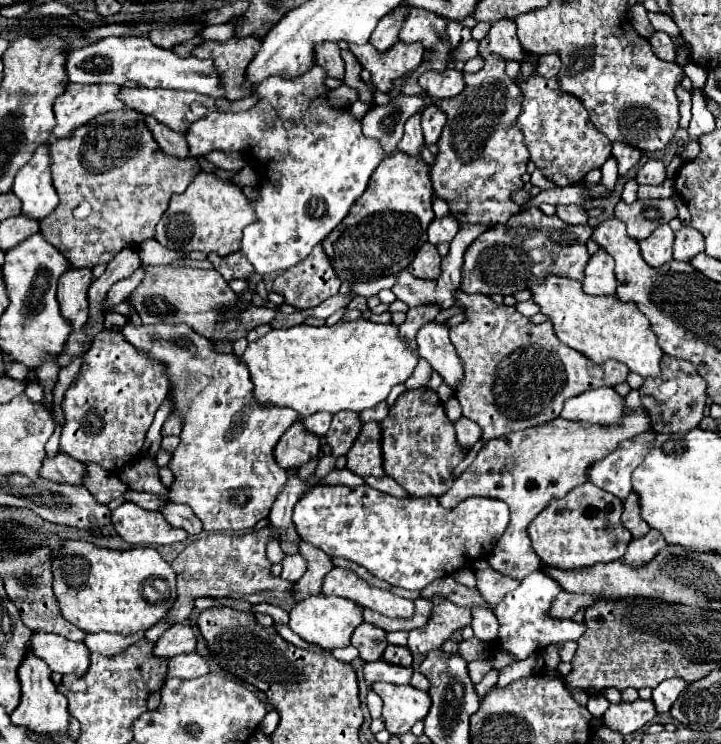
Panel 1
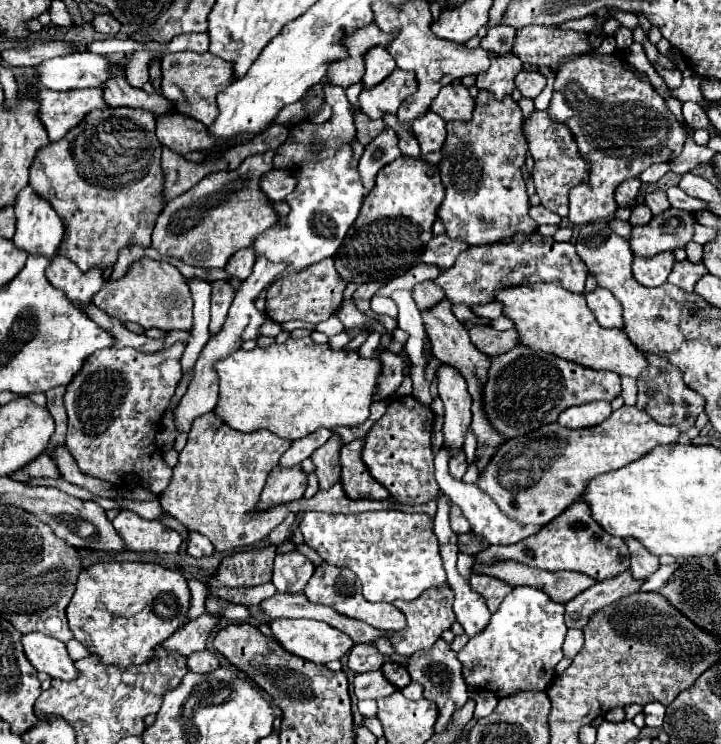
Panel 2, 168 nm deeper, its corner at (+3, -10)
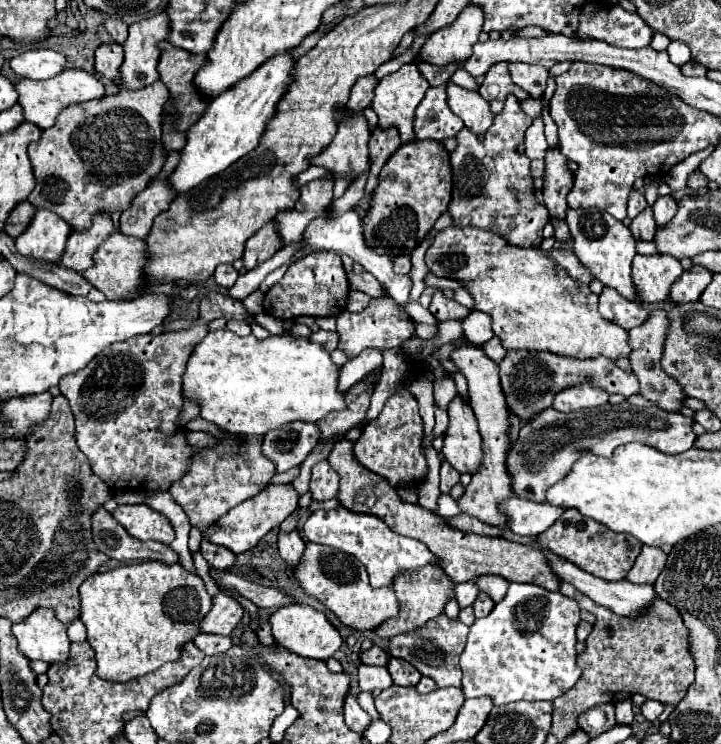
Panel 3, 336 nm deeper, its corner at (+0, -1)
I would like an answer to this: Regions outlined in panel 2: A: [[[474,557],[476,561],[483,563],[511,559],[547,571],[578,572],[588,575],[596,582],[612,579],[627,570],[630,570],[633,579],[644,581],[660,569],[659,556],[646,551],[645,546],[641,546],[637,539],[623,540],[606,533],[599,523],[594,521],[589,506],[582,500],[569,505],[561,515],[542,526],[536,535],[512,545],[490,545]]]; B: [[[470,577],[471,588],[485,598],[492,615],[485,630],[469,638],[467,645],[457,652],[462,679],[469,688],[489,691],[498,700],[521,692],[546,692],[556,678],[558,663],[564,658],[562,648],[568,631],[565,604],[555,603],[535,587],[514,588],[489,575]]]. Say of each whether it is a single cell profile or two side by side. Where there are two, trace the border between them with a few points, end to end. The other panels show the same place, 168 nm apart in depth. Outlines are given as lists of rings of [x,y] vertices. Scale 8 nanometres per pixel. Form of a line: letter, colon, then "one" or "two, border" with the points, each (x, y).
A: two, border (625, 540), (624, 542), (629, 552), (630, 569)
B: two, border (513, 587), (501, 601), (492, 614)

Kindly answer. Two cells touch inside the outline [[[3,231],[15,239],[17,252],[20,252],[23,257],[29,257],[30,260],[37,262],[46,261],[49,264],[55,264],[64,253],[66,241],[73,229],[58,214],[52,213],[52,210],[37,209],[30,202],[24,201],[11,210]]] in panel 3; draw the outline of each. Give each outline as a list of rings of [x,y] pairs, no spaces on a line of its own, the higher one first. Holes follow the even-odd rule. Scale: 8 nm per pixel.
[[[20,202],[20,205],[16,205],[15,209],[11,210],[11,214],[8,215],[3,231],[9,234],[12,239],[17,238],[28,227],[33,213],[36,213],[36,209],[30,202]]]
[[[36,209],[28,227],[15,238],[17,252],[30,260],[55,264],[64,253],[72,227],[52,210]]]

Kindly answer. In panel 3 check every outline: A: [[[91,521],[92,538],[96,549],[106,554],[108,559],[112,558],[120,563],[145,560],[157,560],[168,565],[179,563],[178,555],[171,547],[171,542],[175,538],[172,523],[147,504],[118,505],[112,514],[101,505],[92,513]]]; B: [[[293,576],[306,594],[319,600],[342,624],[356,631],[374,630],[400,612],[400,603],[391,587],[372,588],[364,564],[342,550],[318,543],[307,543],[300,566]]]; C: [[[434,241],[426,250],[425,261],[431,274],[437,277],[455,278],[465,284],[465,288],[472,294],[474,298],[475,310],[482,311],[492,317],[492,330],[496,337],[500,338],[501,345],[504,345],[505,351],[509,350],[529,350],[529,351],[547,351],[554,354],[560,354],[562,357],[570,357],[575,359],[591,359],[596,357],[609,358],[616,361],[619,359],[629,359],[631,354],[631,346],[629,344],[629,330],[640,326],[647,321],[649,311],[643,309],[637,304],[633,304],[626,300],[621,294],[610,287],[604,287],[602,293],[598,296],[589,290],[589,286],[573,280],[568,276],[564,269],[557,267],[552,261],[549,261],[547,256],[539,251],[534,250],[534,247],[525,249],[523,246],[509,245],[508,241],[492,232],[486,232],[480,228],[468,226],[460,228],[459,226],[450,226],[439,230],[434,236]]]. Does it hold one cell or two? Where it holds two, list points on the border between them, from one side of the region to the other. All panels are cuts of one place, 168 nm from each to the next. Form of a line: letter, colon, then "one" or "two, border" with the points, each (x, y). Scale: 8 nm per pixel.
A: two, border (112, 514), (125, 530), (134, 537), (141, 540), (159, 541), (170, 545)
B: one
C: two, border (599, 296), (599, 313), (604, 318), (628, 331)

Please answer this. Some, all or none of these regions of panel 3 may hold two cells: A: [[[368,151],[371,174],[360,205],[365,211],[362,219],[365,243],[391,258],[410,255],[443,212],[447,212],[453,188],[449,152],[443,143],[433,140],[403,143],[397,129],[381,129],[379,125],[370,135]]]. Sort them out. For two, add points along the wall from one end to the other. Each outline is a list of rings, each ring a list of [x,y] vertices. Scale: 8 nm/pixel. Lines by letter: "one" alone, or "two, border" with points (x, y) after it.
A: two, border (403, 143), (387, 158), (378, 172), (375, 187), (371, 192), (368, 206), (365, 210)

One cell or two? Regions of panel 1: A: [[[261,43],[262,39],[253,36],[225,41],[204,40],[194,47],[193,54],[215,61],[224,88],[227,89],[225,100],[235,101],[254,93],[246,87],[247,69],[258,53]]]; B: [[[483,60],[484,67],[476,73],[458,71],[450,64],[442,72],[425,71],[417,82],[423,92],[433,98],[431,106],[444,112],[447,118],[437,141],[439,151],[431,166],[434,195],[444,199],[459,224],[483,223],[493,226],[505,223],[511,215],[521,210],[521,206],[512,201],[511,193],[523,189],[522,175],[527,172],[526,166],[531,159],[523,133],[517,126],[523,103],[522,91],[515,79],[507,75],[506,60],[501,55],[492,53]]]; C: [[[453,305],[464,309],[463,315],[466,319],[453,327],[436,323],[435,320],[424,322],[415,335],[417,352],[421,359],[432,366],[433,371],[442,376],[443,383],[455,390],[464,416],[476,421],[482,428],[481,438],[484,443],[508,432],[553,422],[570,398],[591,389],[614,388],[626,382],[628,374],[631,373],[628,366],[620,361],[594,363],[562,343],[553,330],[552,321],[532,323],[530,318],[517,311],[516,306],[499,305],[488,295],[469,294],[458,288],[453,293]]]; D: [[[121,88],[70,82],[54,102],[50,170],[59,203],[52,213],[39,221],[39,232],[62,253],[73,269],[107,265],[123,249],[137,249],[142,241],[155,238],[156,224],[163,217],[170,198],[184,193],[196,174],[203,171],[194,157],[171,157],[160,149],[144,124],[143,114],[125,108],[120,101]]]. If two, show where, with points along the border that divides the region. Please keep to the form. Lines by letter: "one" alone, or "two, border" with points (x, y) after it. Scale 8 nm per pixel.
A: one
B: two, border (463, 72), (462, 79), (464, 85), (457, 94), (447, 99), (433, 100)
C: two, border (449, 327), (449, 341), (462, 366), (462, 376), (455, 389)
D: two, border (124, 108), (106, 112), (82, 124), (69, 136), (52, 140)

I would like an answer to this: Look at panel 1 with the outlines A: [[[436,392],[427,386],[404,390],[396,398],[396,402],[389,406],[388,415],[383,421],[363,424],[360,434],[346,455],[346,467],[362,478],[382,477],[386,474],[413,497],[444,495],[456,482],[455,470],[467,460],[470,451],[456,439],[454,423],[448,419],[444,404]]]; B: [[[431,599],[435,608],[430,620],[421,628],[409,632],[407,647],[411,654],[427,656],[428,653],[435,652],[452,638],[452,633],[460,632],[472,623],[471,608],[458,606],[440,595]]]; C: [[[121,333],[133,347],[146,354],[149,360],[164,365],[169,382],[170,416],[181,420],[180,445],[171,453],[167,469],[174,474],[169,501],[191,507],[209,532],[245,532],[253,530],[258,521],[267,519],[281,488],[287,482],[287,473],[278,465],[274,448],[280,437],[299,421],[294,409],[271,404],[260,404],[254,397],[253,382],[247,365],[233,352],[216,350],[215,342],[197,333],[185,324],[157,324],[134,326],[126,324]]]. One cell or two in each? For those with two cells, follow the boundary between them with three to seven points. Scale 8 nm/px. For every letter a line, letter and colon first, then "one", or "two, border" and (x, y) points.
A: two, border (380, 423), (382, 470), (385, 473)
B: one
C: one

